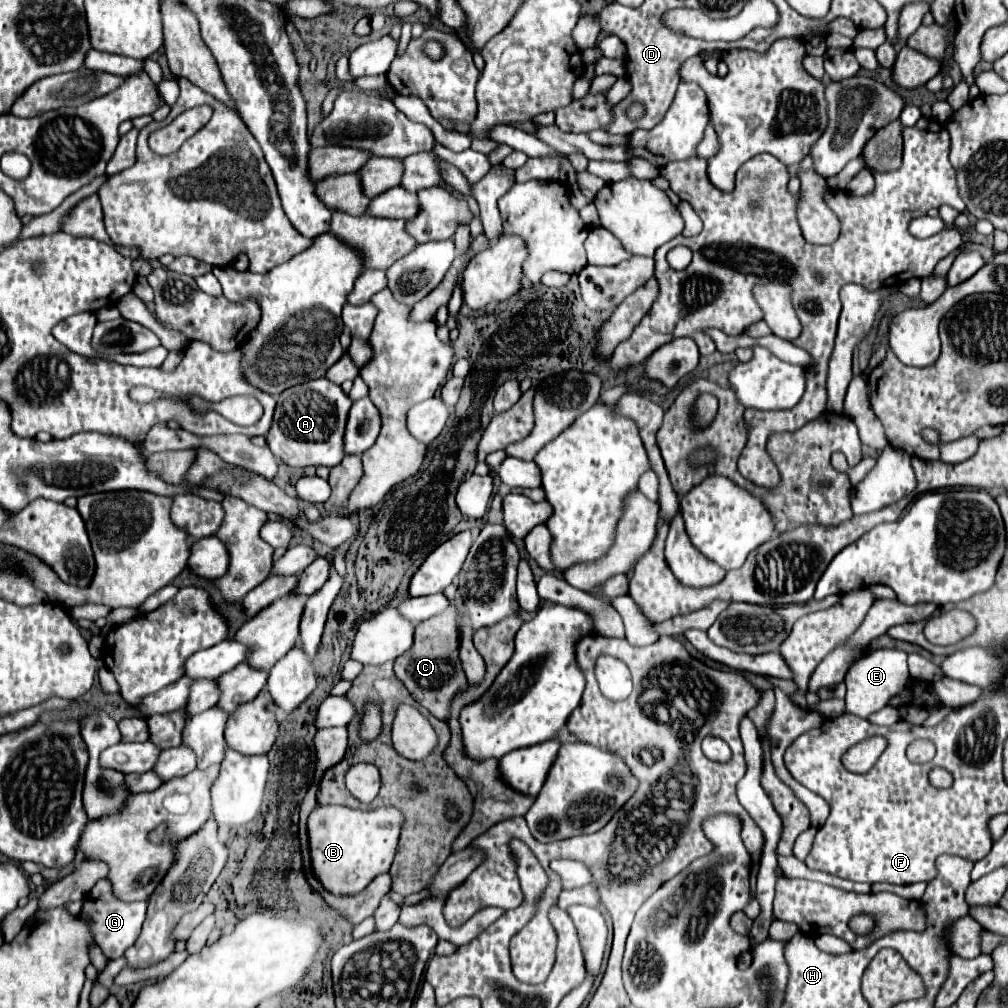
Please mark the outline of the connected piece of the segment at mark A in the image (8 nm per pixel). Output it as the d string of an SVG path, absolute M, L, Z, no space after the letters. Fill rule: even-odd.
M327 378L293 386L281 392L281 396L277 398L273 424L267 432L267 446L275 458L293 468L305 466L333 468L345 456L343 432L349 408L351 408L349 396Z

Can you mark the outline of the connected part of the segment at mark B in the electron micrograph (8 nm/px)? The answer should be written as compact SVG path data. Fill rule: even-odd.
M319 806L307 818L311 868L325 890L335 896L355 896L375 876L389 872L399 832L401 812L391 806L375 810L351 810L343 806Z

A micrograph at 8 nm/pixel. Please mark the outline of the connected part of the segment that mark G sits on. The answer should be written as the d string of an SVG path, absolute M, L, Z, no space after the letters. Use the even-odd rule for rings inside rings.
M99 880L87 894L85 904L81 908L81 916L89 918L89 930L93 932L93 938L101 946L103 954L109 960L115 960L121 958L125 950L137 940L141 932L141 924L145 920L145 910L147 910L147 902L121 902L113 896L109 880Z

